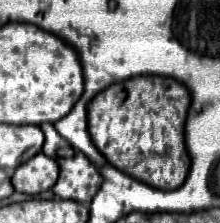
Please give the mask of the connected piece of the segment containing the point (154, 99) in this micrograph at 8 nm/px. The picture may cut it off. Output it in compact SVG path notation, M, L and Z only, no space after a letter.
M140 75L110 85L88 107L88 131L96 149L122 173L156 189L178 189L188 177L190 155L184 143L184 123L190 109L188 89L160 75Z

